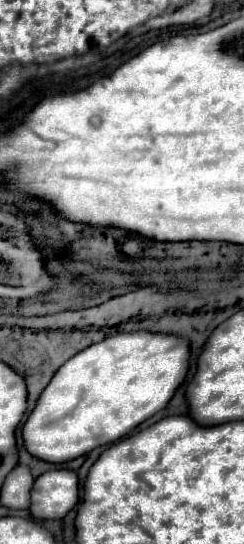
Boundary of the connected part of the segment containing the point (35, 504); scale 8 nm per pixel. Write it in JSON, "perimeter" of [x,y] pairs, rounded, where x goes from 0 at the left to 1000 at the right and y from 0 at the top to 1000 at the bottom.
{"perimeter":[[[213,862],[148,881],[123,943],[148,954],[254,954],[311,925],[320,869],[295,862]]]}

